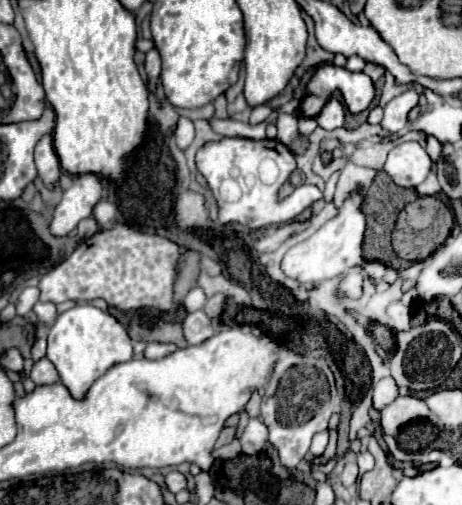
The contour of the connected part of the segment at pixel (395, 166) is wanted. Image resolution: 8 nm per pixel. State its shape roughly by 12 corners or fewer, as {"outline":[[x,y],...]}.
{"outline":[[418,142],[394,146],[384,172],[416,188],[432,170]]}

